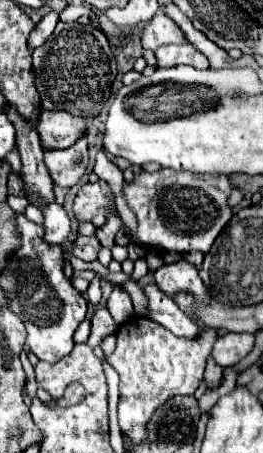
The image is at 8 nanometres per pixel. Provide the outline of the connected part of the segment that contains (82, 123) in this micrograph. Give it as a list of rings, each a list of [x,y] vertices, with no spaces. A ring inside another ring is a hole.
[[[43,111],[39,117],[37,133],[43,149],[67,149],[81,137],[87,137],[89,119],[63,111]]]

